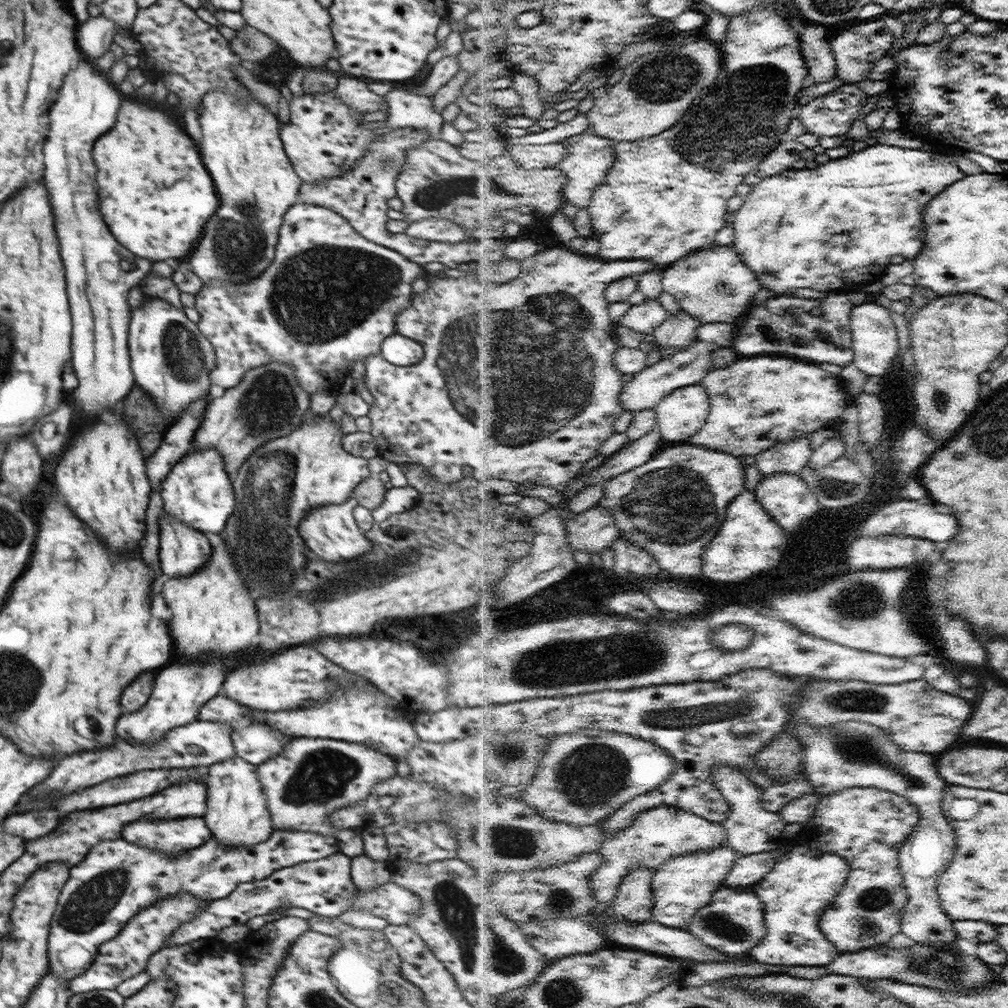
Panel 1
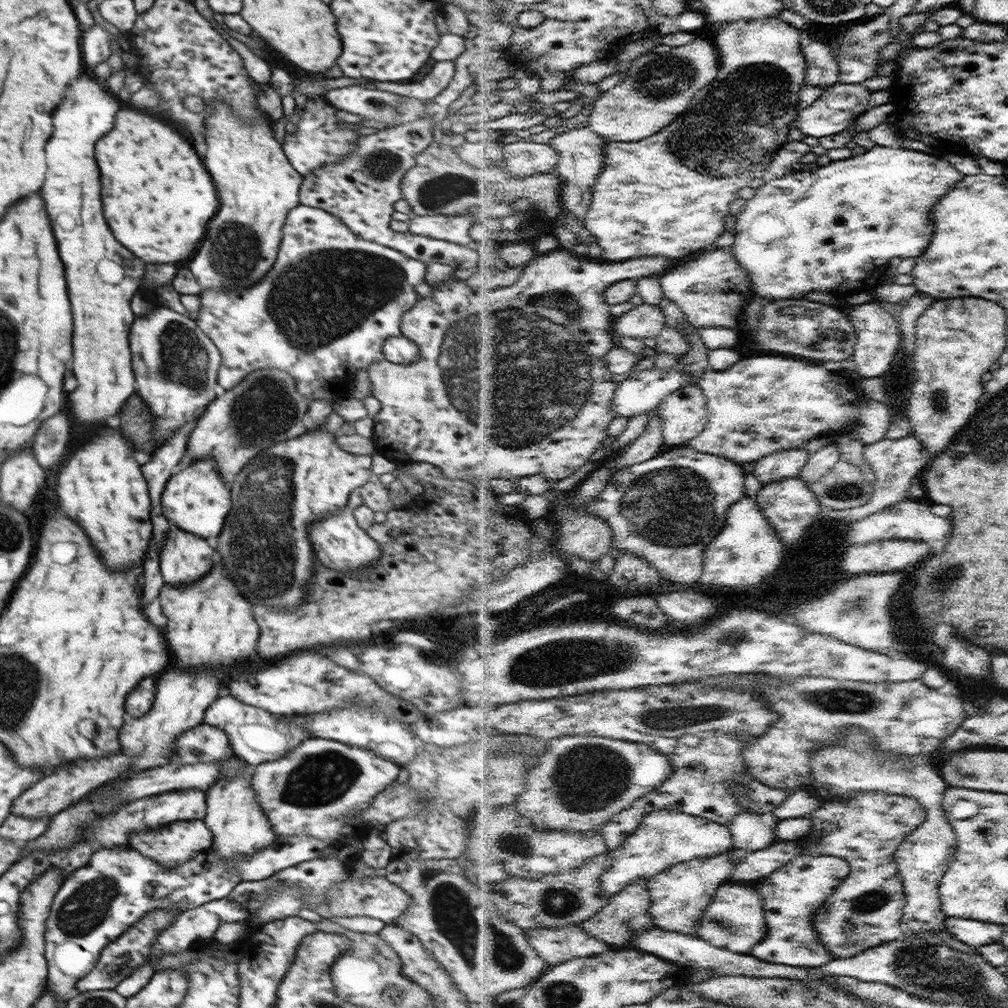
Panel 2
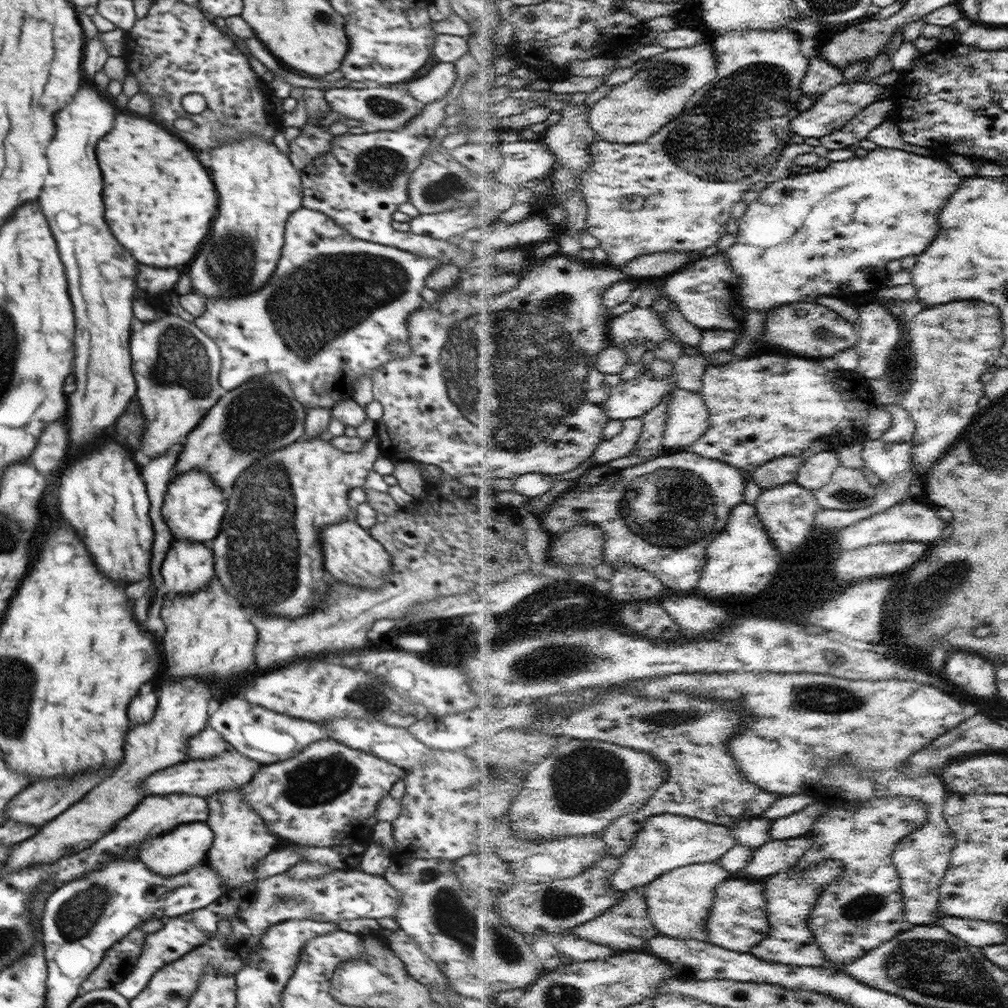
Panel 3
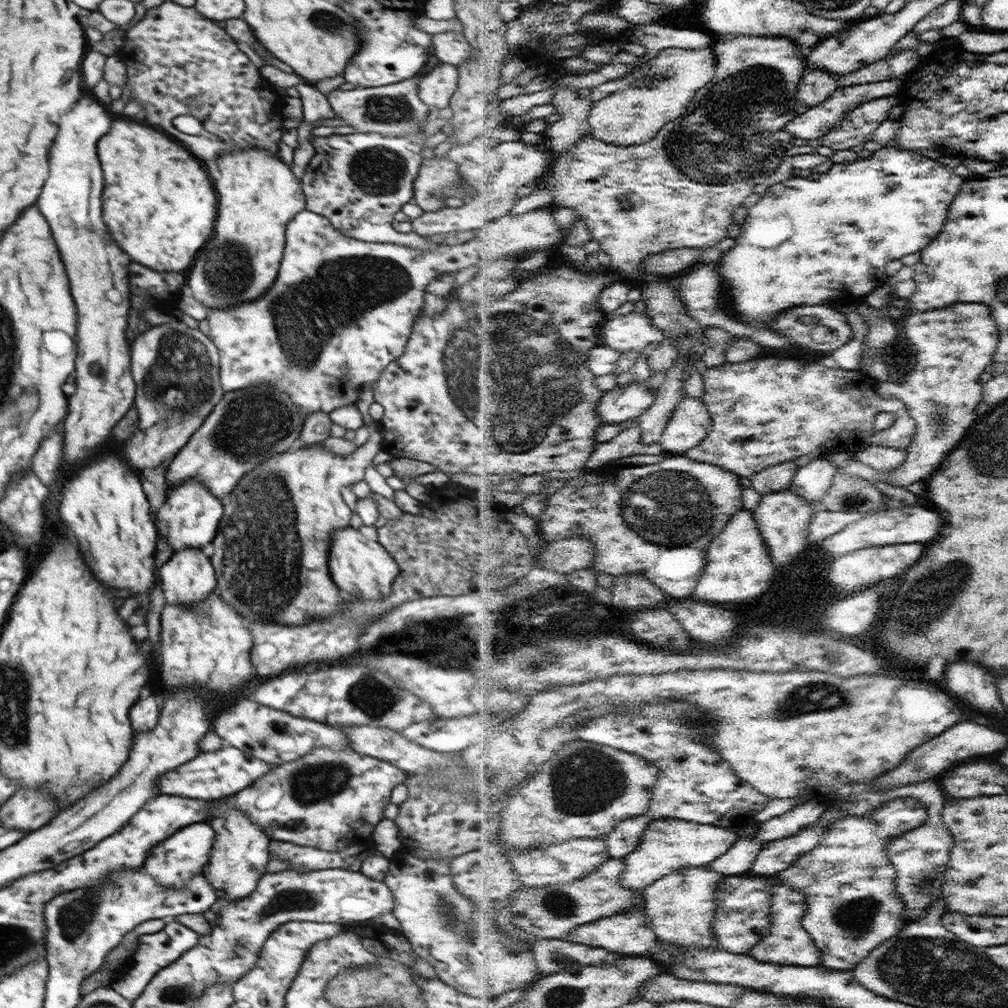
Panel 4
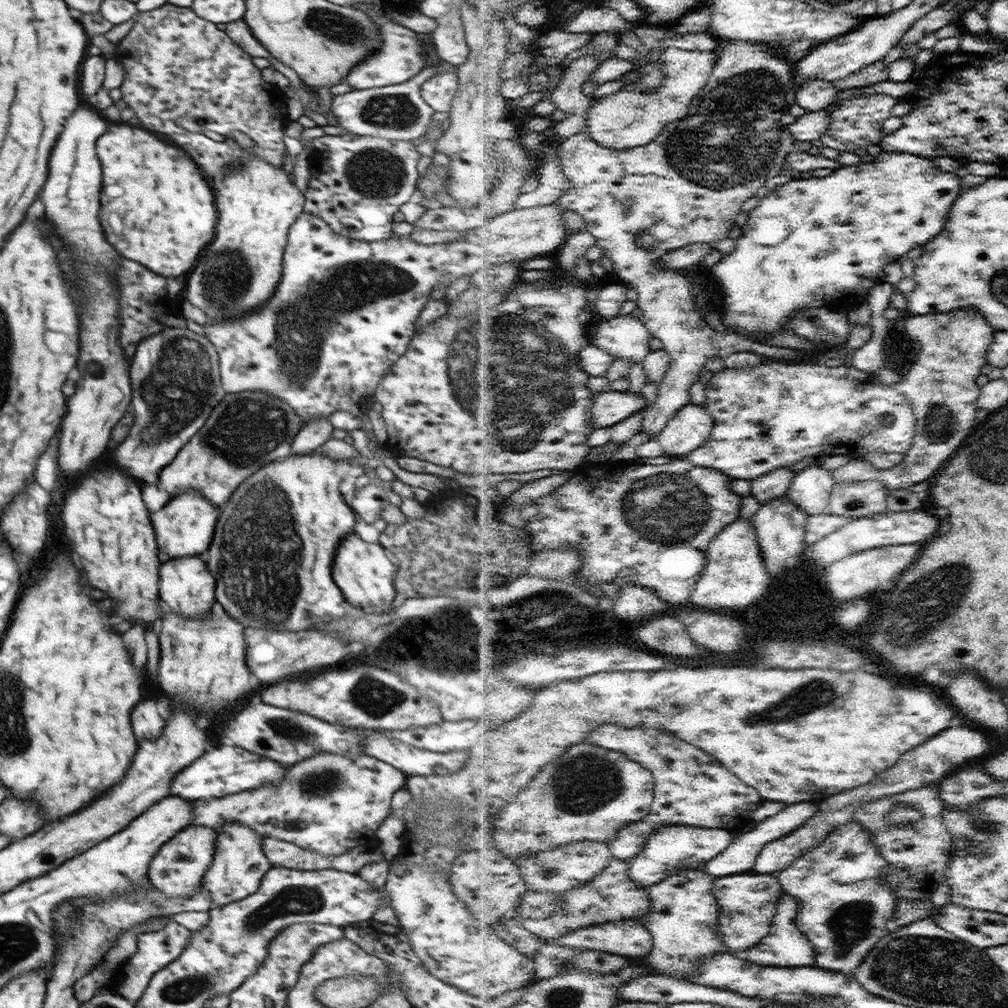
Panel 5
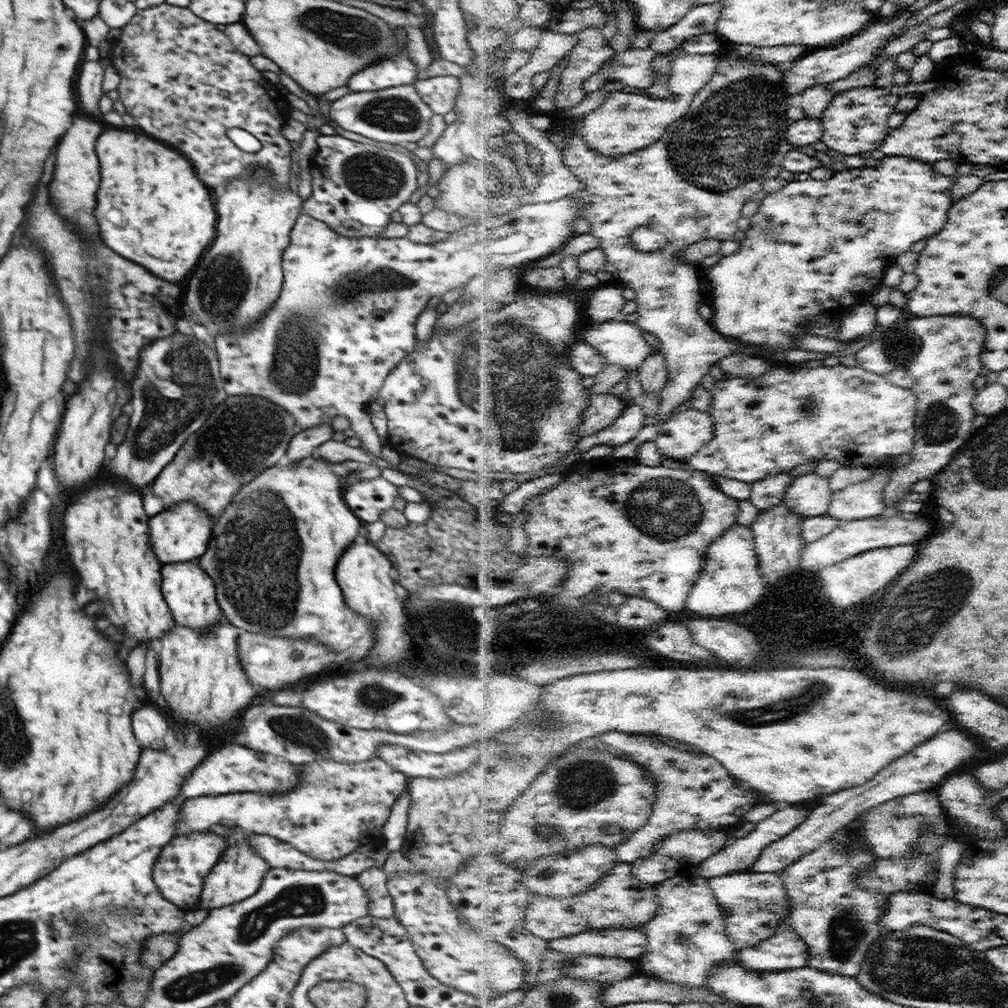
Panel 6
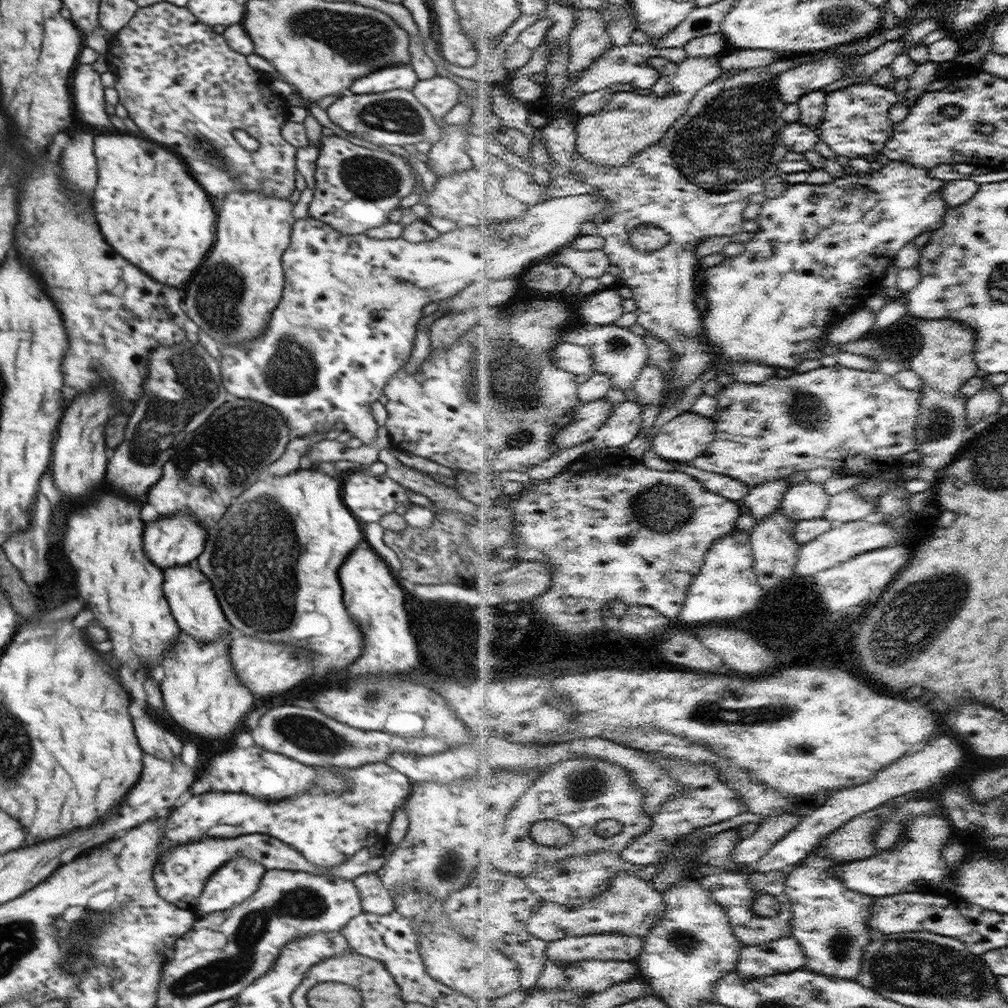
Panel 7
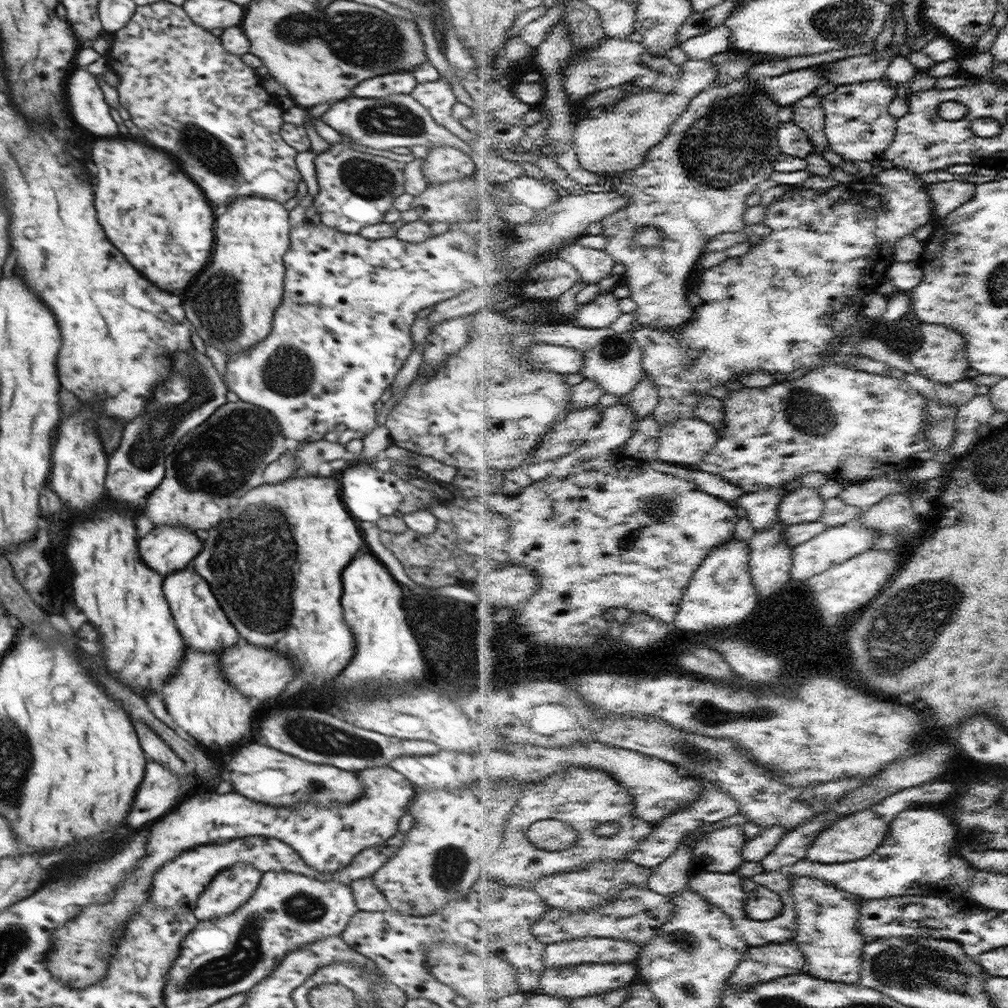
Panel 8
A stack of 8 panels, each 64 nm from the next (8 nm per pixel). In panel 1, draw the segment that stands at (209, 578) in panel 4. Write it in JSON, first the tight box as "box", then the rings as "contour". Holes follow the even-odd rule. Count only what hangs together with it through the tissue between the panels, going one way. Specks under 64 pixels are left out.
{"box":[158,512,213,579],"contour":[[[165,512],[161,513],[158,522],[163,579],[194,574],[210,560],[213,548],[207,534],[182,524]]]}

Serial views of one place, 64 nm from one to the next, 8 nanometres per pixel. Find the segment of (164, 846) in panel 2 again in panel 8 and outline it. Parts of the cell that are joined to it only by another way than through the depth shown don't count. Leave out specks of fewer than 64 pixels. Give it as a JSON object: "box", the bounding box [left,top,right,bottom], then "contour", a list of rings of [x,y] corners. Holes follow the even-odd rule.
{"box":[151,836,320,915],"contour":[[[247,836],[244,840],[232,840],[223,844],[206,842],[204,845],[196,846],[176,859],[164,864],[152,877],[151,900],[154,900],[156,907],[168,909],[176,915],[193,913],[198,905],[199,896],[214,877],[218,877],[222,871],[234,867],[234,864],[252,864],[264,874],[271,871],[285,871],[300,874],[309,878],[320,878],[318,871],[310,869],[304,860],[291,848],[277,839],[270,839],[266,836]]]}

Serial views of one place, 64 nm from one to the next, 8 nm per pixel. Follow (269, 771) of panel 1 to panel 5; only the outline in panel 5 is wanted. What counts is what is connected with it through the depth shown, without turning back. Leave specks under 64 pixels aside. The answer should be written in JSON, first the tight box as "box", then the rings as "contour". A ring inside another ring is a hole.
{"box":[190,752,409,856],"contour":[[[317,752],[302,762],[286,765],[286,768],[285,778],[277,784],[261,786],[230,796],[226,795],[224,798],[214,798],[214,800],[196,800],[193,804],[194,816],[190,824],[208,826],[216,830],[220,824],[237,822],[242,826],[250,826],[260,836],[294,842],[294,845],[322,856],[339,856],[355,846],[366,844],[370,837],[376,836],[377,828],[391,812],[390,801],[394,792],[405,787],[409,777],[391,764],[366,754],[358,758],[348,758],[331,752]]]}

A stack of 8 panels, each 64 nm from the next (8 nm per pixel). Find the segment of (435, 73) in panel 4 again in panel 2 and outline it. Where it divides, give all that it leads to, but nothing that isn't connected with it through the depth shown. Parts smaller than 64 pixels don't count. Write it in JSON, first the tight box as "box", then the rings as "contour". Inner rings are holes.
{"box":[375,61,455,101],"contour":[[[436,61],[432,69],[420,81],[409,80],[402,83],[375,82],[377,89],[431,101],[442,93],[455,75],[455,61]]]}

